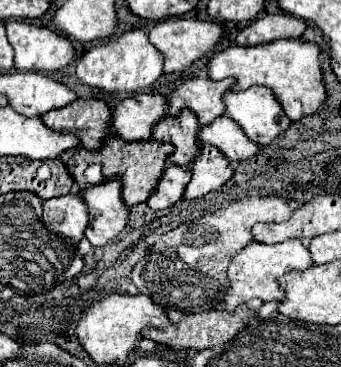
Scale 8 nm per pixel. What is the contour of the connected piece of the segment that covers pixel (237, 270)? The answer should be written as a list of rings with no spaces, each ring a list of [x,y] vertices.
[[[298,238],[280,242],[280,244],[274,244],[274,246],[268,246],[268,244],[262,244],[262,242],[248,244],[248,248],[240,250],[232,258],[232,264],[228,266],[228,278],[232,282],[232,290],[226,294],[226,300],[224,300],[226,302],[226,310],[234,312],[236,306],[248,302],[250,298],[260,298],[264,302],[266,300],[282,302],[286,292],[278,284],[278,278],[284,276],[286,272],[292,272],[292,270],[306,270],[312,264],[314,262],[312,262],[308,246],[302,240],[298,240]]]

